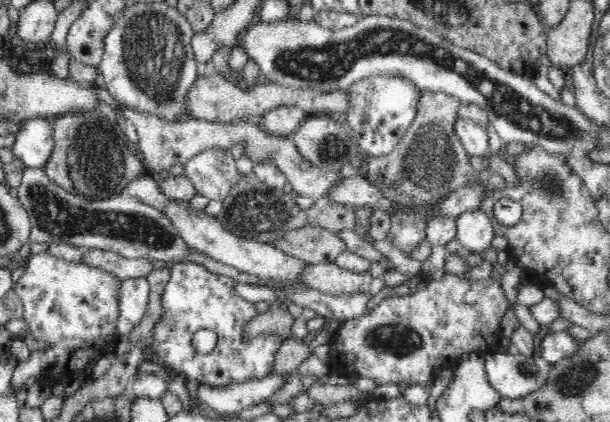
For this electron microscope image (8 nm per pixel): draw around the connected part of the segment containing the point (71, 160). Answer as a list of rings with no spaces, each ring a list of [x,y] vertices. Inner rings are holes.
[[[81,111],[58,115],[51,127],[54,147],[44,170],[58,187],[100,201],[124,191],[131,179],[141,175],[142,166],[135,148],[125,141],[124,134],[110,133],[108,123]]]

